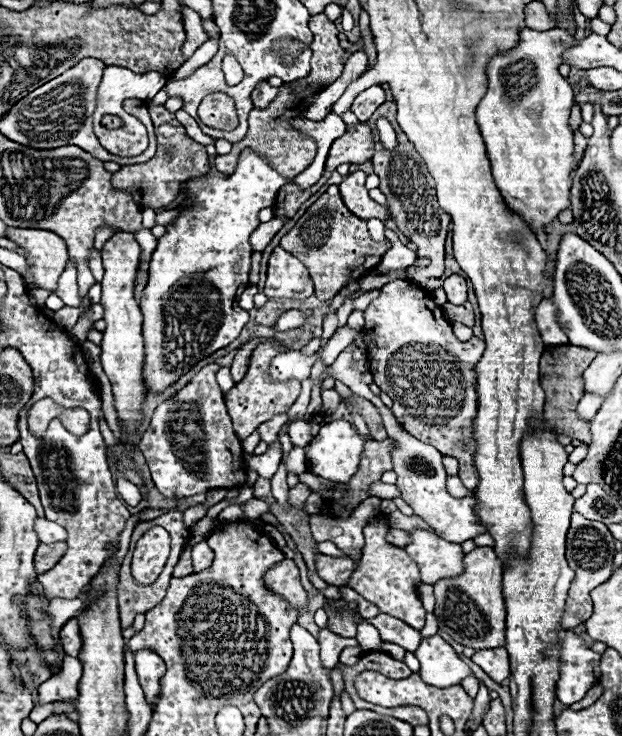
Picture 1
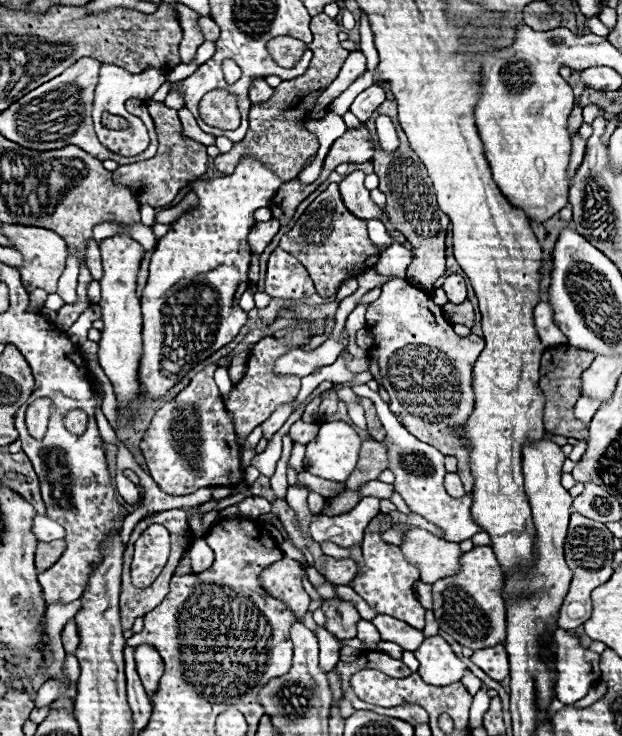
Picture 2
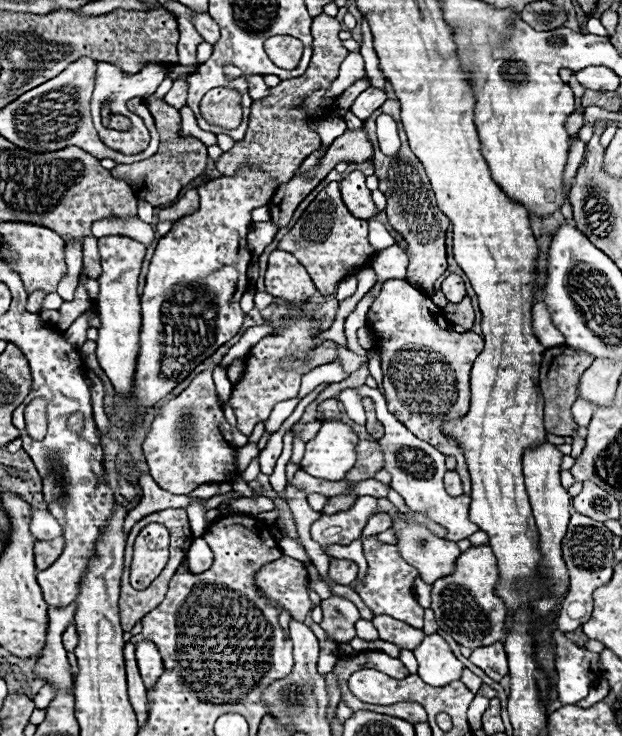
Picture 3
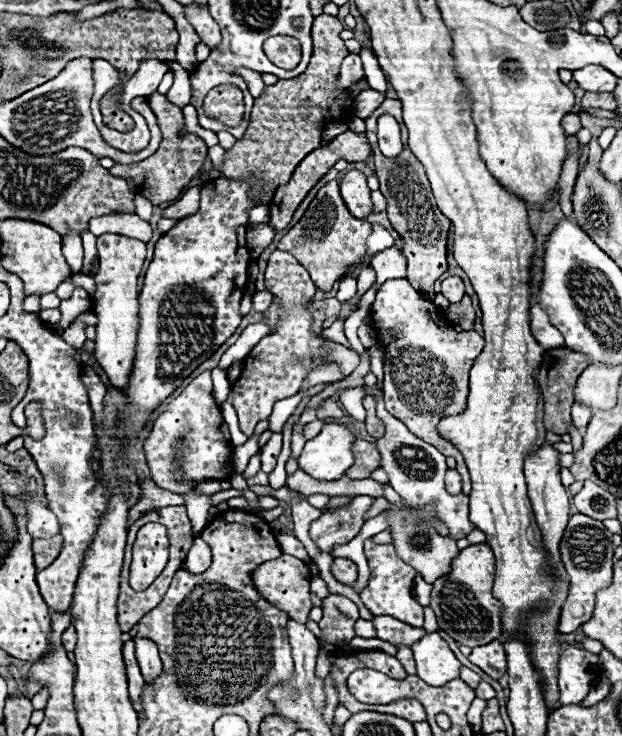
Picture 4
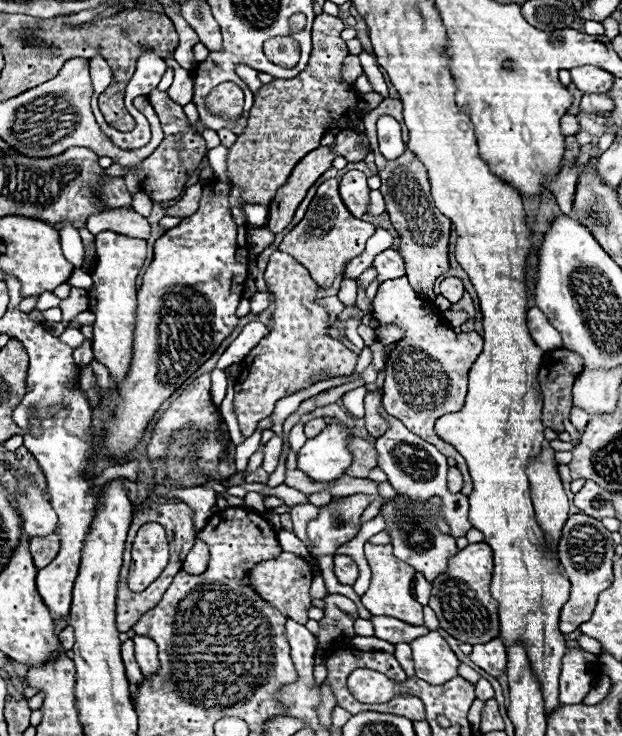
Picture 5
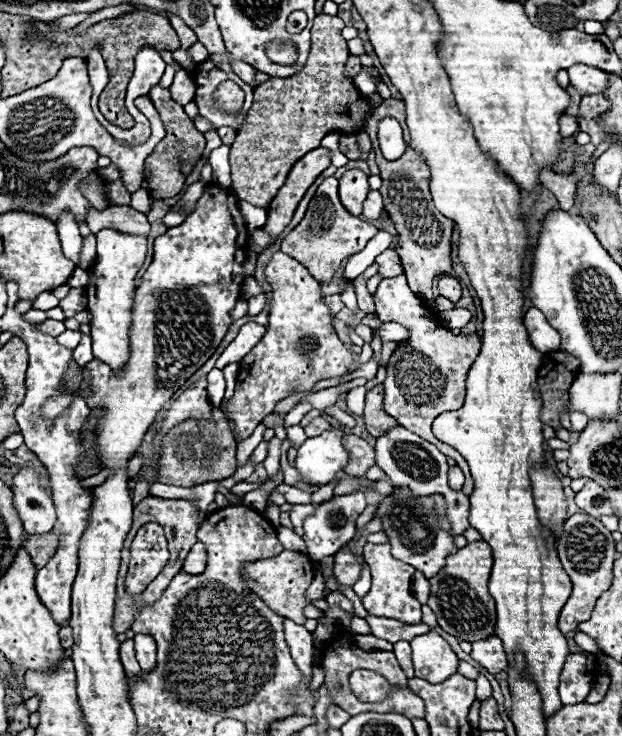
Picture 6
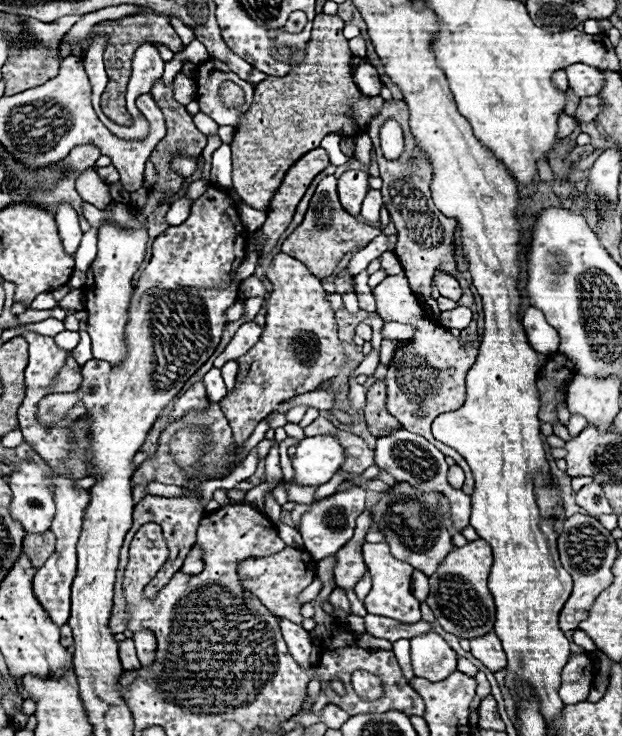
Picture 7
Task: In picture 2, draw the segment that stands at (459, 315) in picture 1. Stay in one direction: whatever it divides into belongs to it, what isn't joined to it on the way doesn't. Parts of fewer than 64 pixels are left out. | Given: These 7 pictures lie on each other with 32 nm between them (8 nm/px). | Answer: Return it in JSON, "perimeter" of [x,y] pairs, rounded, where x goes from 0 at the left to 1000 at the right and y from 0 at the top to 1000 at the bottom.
{"perimeter":[[[746,408],[743,413],[720,413],[714,416],[714,429],[723,440],[746,440],[752,446],[762,442],[764,427],[756,408]]]}

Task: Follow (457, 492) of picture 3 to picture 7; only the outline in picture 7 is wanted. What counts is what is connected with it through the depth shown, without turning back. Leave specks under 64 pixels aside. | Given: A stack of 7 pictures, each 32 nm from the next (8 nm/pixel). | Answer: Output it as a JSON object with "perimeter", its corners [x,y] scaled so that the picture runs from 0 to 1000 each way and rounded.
{"perimeter":[[[723,633],[723,639],[720,639],[720,655],[733,666],[743,663],[743,658],[746,658],[746,641],[740,639],[740,633]]]}

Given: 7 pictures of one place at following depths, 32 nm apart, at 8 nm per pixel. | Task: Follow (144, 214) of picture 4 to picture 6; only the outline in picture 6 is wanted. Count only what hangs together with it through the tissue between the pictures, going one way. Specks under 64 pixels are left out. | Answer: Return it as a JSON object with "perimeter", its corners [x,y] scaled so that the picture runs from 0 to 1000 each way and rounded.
{"perimeter":[[[225,255],[222,261],[212,264],[212,277],[209,277],[215,285],[228,288],[228,291],[238,291],[241,288],[241,266],[232,255]]]}

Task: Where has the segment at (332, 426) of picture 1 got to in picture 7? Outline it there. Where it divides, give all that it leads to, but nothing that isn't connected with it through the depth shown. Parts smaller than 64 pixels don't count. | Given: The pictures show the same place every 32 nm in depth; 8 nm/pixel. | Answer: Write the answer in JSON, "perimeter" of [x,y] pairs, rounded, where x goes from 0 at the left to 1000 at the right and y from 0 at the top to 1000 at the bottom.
{"perimeter":[[[534,590],[489,595],[476,606],[469,633],[476,639],[476,655],[486,660],[514,660],[527,655],[553,630],[553,609]]]}

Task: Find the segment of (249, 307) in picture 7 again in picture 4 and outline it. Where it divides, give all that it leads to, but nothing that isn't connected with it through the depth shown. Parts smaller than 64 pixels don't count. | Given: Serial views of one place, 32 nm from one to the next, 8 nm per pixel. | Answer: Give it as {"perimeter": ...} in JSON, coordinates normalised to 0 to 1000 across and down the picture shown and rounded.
{"perimeter":[[[412,397],[412,399],[408,399],[408,408],[405,408],[408,421],[412,421],[412,424],[424,424],[424,421],[437,413],[437,408],[441,408],[437,399],[431,399],[431,397]]]}

